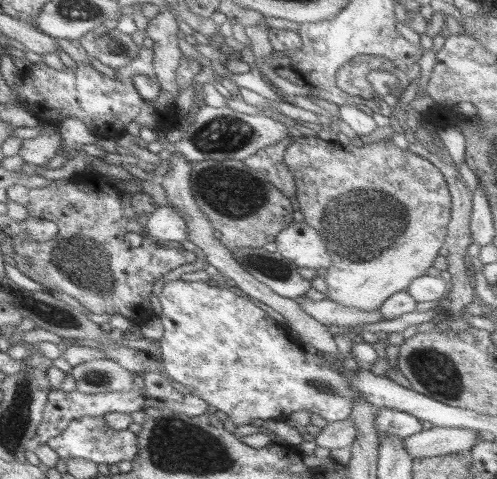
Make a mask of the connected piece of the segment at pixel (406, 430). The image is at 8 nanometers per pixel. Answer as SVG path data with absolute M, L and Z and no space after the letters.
M392 409L377 410L377 418L375 418L375 431L379 441L389 435L389 437L397 437L401 440L413 436L414 433L423 430L422 422L415 419L411 414L395 411Z

